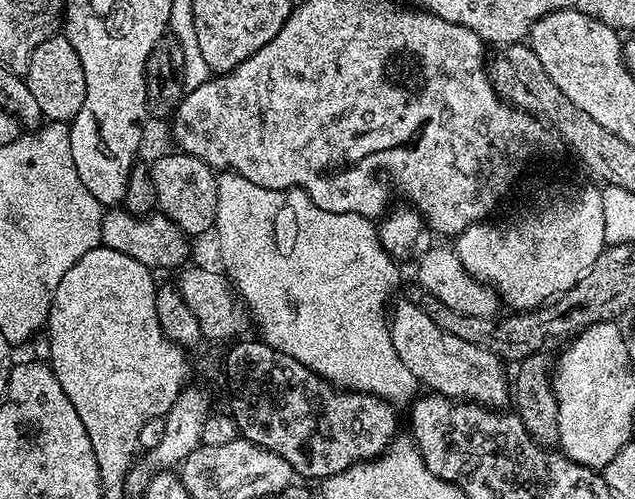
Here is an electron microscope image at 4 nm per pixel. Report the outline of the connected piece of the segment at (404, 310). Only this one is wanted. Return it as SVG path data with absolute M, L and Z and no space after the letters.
M411 300L394 301L393 307L389 312L389 323L391 325L391 337L393 338L393 350L397 350L397 358L409 366L409 370L414 374L416 381L423 384L424 389L440 396L447 396L451 400L466 400L472 404L482 404L485 408L503 410L508 407L509 401L513 396L513 388L509 383L509 372L505 367L504 361L499 359L487 349L473 345L471 342L462 341L458 331L451 330L446 332L443 328L435 325L435 320L427 312L422 312Z

